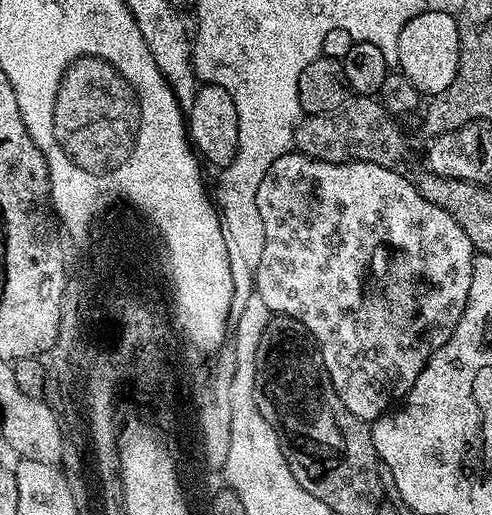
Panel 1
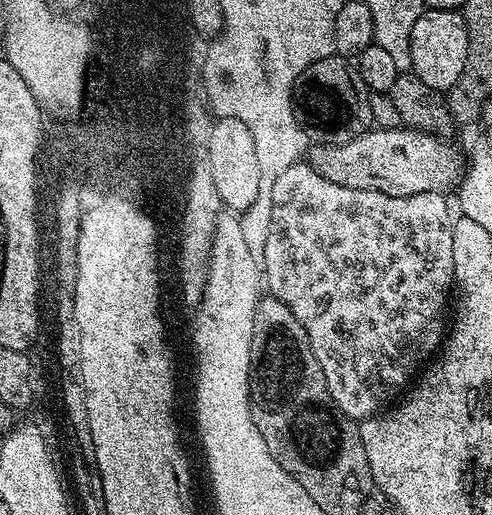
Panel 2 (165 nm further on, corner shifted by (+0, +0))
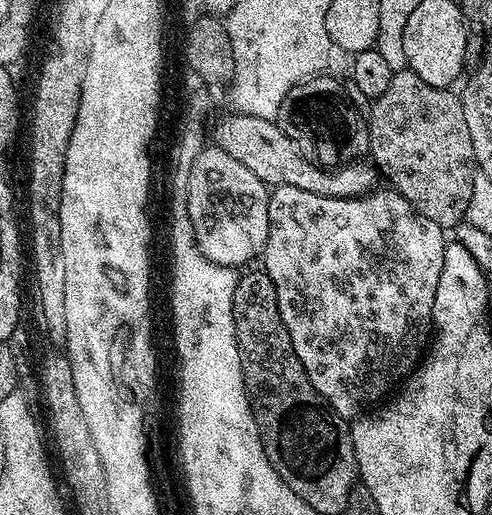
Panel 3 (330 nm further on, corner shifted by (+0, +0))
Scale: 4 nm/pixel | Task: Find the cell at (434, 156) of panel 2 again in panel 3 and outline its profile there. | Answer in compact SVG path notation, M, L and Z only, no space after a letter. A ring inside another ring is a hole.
M228 114L225 120L217 122L216 129L211 129L210 140L215 147L226 150L230 158L238 158L238 162L242 162L242 166L246 166L250 174L254 174L262 183L272 188L298 186L298 190L306 190L309 194L322 194L322 198L350 198L367 196L377 187L378 169L375 164L345 162L339 166L319 168L314 161L307 160L300 153L300 148L296 145L299 143L286 135L275 119Z

